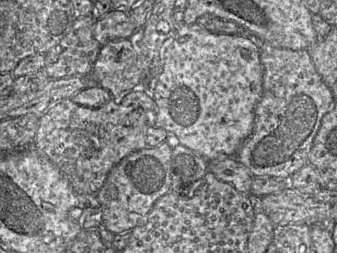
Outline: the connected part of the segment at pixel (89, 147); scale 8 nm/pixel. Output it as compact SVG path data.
M133 89L125 96L112 98L99 108L78 105L63 99L39 117L33 147L44 153L60 170L75 193L97 194L111 169L129 154L147 147L146 130L154 126L156 107L148 89Z

